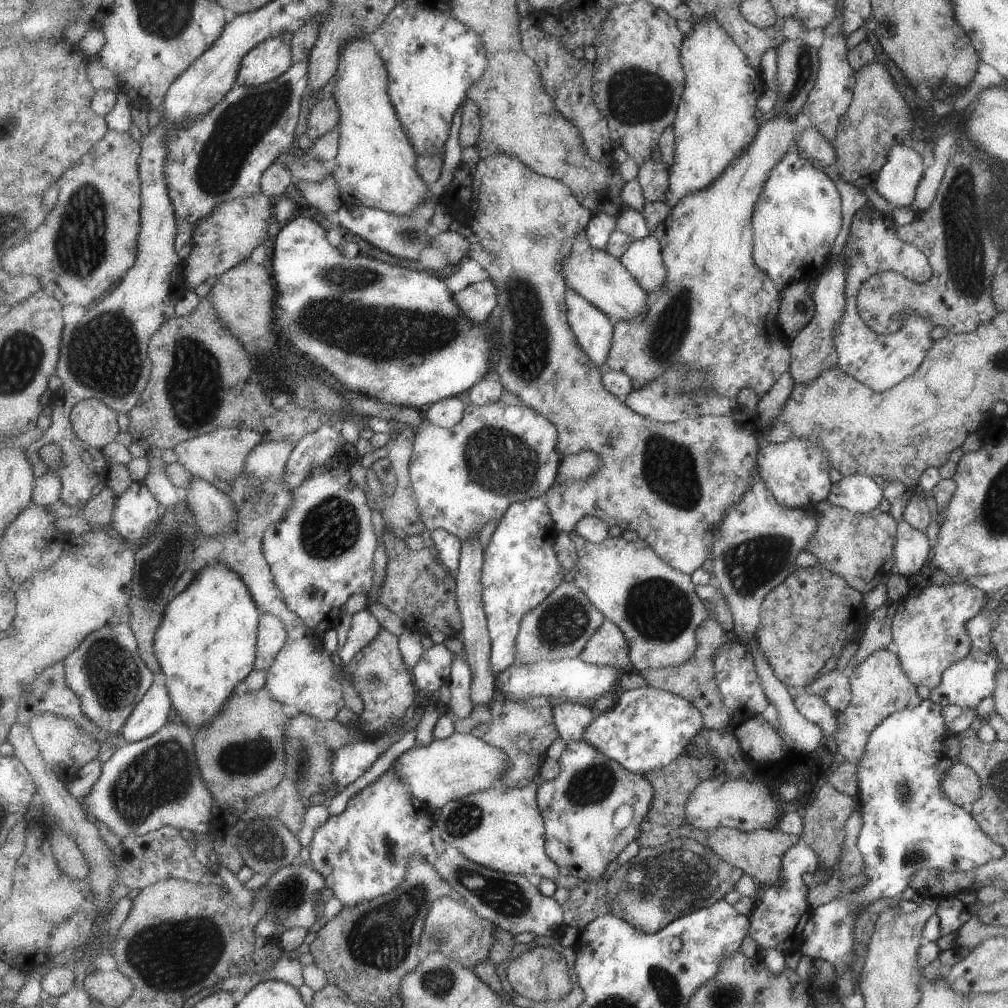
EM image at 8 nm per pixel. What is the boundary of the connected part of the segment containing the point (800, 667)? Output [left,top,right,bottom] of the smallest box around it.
[755,566,868,687]

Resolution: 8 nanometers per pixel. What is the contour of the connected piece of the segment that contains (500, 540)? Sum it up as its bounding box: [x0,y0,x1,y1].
[482,495,567,676]

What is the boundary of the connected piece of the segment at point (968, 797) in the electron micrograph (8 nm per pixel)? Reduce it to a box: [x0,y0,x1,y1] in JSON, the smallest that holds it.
[941,763,982,807]

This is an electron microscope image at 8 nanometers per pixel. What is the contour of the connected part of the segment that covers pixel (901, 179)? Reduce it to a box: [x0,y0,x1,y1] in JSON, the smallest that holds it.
[873,145,925,208]

